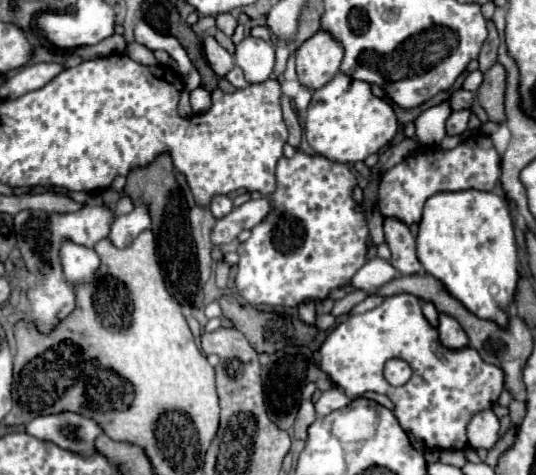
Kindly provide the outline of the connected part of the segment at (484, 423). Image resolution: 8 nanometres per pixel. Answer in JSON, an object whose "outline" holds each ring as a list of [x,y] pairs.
{"outline":[[[484,409],[482,413],[476,413],[468,423],[468,445],[474,449],[490,449],[498,441],[498,417],[492,413],[492,409]]]}

